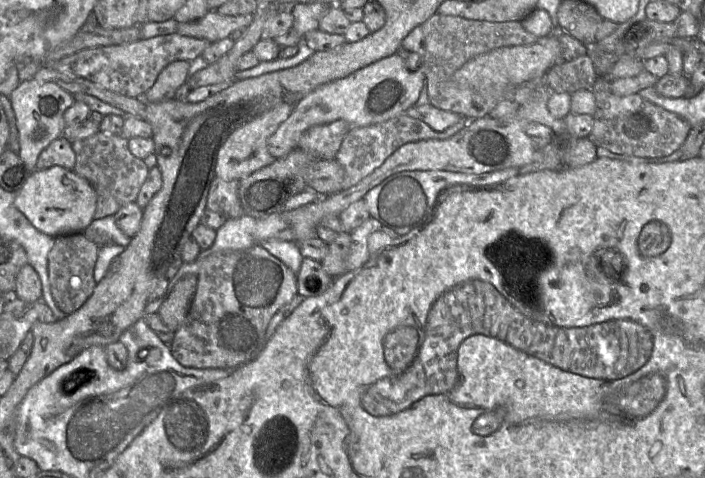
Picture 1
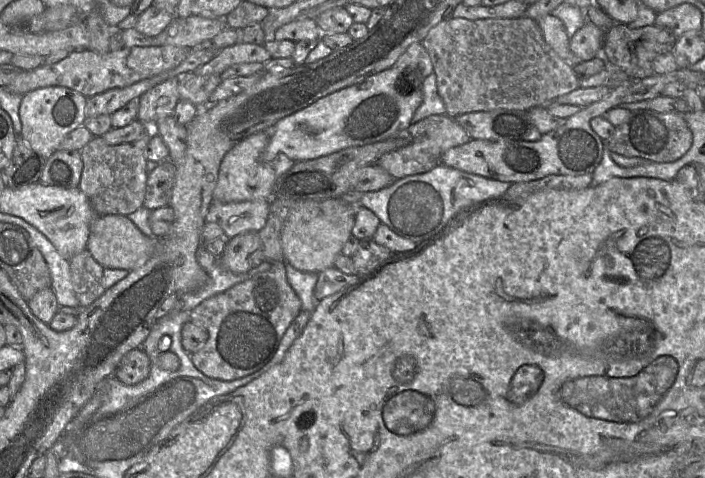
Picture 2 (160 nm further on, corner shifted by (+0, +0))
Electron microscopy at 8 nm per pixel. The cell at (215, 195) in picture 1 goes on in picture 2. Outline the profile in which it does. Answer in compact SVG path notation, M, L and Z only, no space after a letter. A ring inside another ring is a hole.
M213 200L206 215L206 222L218 224L224 231L224 238L232 238L247 232L259 232L268 220L270 203L268 201L244 201L223 203Z

